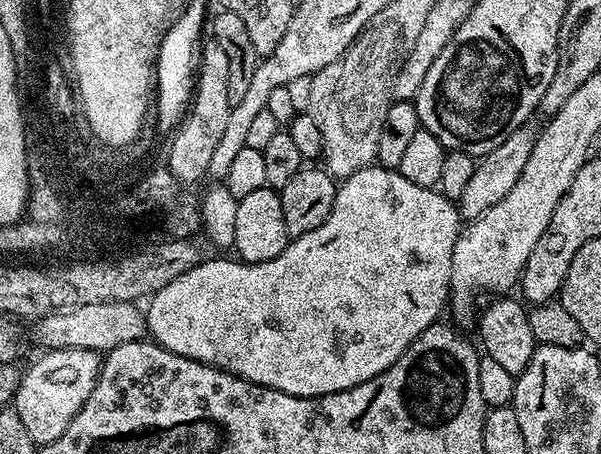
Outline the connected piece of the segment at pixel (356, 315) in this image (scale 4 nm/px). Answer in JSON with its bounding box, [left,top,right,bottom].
[146,164,462,398]

